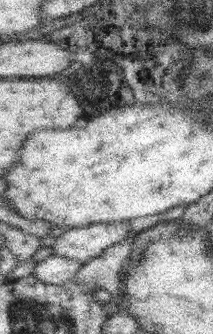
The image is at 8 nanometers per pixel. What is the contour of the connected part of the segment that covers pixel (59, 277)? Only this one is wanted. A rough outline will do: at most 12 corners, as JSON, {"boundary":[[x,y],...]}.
{"boundary":[[50,255],[32,272],[62,285],[82,269],[81,261]]}

